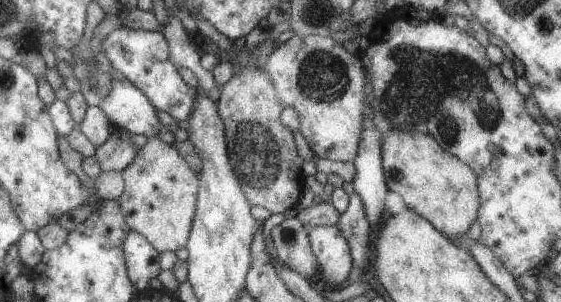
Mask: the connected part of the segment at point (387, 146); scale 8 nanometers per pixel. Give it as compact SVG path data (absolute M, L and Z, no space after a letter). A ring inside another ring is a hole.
M392 129L388 135L380 139L381 163L384 180L389 191L394 191L402 197L406 207L426 219L434 228L437 228L451 241L459 240L474 219L479 205L478 193L480 185L476 181L476 175L462 161L454 155L441 149L441 146L430 136L423 132L402 132L400 129Z

